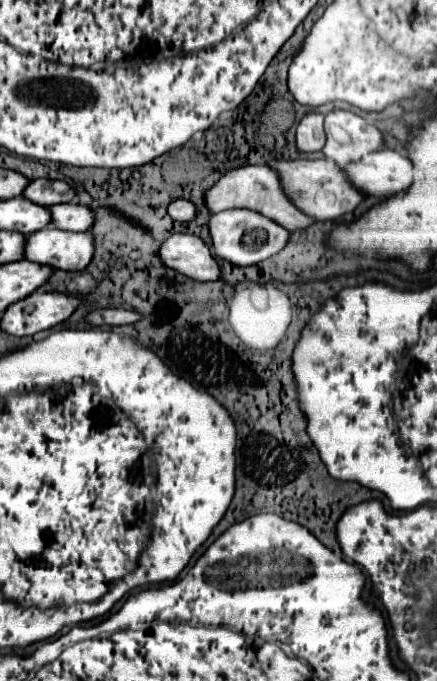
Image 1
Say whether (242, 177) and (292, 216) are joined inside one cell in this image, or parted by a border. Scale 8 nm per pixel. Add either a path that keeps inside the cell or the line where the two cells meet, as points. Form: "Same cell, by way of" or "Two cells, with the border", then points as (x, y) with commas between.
Same cell, by way of (266, 200)

